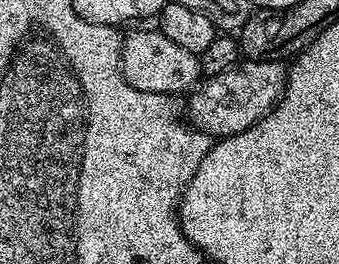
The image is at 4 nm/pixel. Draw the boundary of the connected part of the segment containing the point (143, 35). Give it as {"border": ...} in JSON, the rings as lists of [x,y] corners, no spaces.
{"border":[[[148,27],[133,28],[136,30],[122,41],[122,72],[126,83],[143,93],[177,95],[195,90],[202,77],[199,56],[178,47],[178,43],[170,43],[170,39],[155,28],[144,28]]]}

